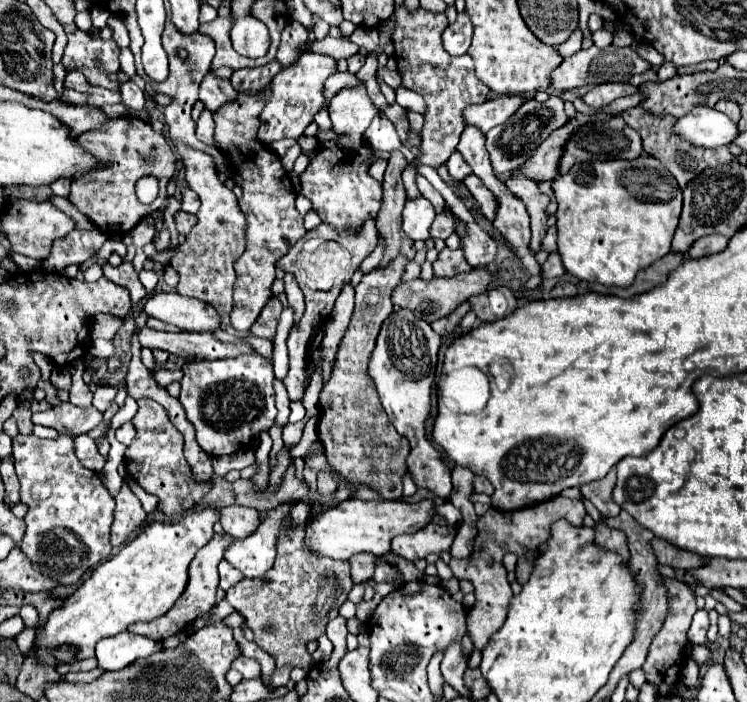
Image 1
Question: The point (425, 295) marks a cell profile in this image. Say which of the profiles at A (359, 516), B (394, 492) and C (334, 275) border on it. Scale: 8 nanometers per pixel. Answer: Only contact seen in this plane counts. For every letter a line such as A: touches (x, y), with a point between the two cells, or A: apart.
A: apart
B: touches (391, 292)
C: apart

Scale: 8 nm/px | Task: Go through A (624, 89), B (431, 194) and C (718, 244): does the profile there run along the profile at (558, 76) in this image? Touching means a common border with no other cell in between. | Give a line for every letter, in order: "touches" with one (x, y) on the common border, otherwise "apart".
A: touches (609, 81)
B: apart
C: apart

